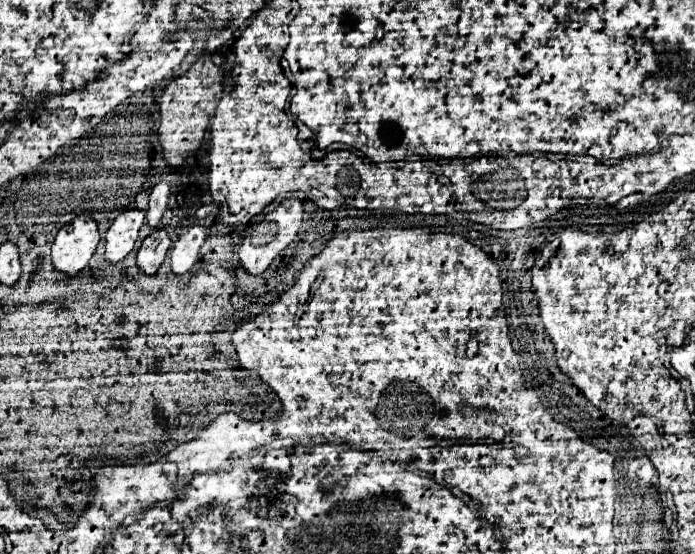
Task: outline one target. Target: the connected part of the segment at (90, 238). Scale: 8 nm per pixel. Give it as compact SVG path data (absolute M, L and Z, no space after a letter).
M88 213L76 215L76 219L64 225L52 243L52 263L66 275L76 275L86 267L98 247L98 225Z

